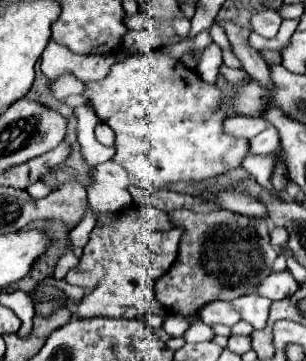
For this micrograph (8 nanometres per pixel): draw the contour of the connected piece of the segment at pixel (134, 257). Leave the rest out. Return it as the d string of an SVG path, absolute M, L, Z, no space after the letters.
M172 228L168 232L142 232L138 234L120 254L116 254L106 270L106 276L98 282L98 286L86 294L78 306L72 318L98 318L98 316L110 316L110 318L138 318L148 312L162 314L162 304L156 300L152 286L154 280L160 278L174 262L178 252L178 240L180 230Z

